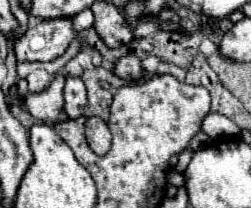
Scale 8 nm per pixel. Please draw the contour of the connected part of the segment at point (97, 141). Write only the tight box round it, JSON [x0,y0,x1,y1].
[85,117,111,155]

